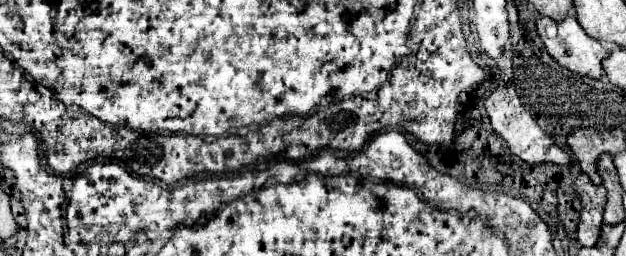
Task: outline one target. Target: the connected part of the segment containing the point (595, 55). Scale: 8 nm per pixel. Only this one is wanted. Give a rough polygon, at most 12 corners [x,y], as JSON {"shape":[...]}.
{"shape":[[538,16],[538,36],[564,68],[602,78],[610,50],[574,16]]}

